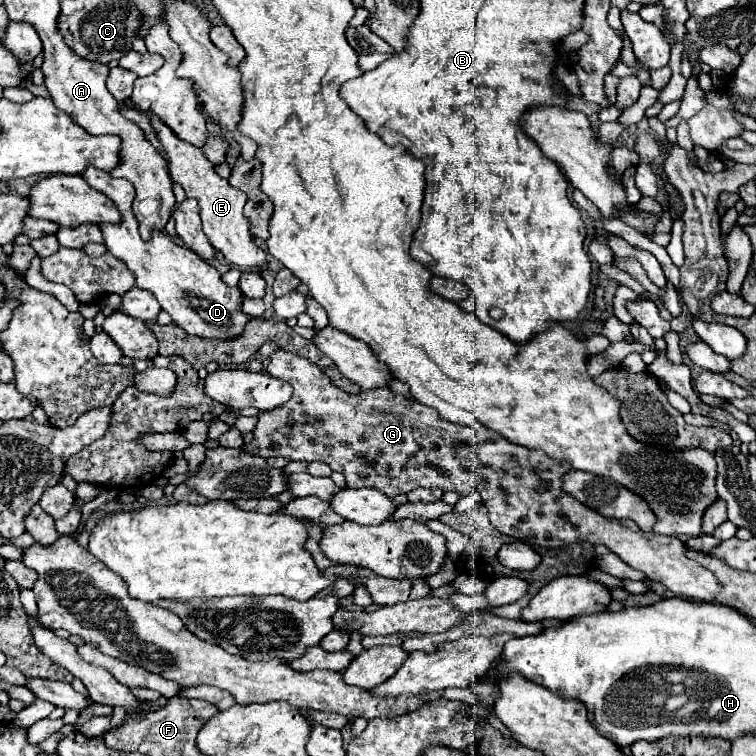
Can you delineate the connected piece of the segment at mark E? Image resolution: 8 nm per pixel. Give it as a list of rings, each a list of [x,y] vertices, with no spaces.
[[[150,118],[150,126],[156,132],[156,138],[162,142],[164,146],[164,158],[170,164],[170,176],[174,182],[178,182],[188,198],[198,200],[200,204],[200,218],[202,224],[206,226],[206,236],[210,240],[210,244],[220,250],[224,254],[226,260],[230,260],[232,264],[250,268],[250,266],[264,266],[266,264],[266,254],[264,250],[254,242],[252,234],[250,234],[250,226],[248,220],[242,214],[242,208],[246,204],[246,194],[238,188],[232,188],[228,184],[228,180],[220,178],[214,170],[214,166],[210,164],[210,160],[202,154],[200,148],[188,144],[186,140],[180,140],[170,128],[164,128],[164,124],[154,124],[156,120]]]

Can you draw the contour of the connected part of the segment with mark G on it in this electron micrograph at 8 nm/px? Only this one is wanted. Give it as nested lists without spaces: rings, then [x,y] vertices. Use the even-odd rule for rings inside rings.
[[[280,348],[280,350],[274,350],[274,352],[270,354],[266,372],[268,372],[270,376],[280,378],[280,380],[284,380],[284,382],[288,382],[288,384],[292,386],[292,400],[288,400],[288,404],[282,404],[280,408],[274,408],[274,412],[262,412],[262,414],[258,414],[258,424],[256,424],[256,428],[252,430],[254,436],[252,436],[250,442],[244,444],[242,452],[248,452],[248,454],[252,454],[252,456],[254,456],[254,454],[260,454],[262,458],[278,458],[278,456],[282,456],[282,458],[288,458],[288,460],[306,460],[306,462],[314,462],[314,460],[318,460],[318,462],[326,462],[334,472],[342,472],[342,474],[346,476],[346,484],[348,484],[348,488],[376,488],[376,490],[380,490],[382,494],[386,494],[388,498],[398,496],[398,494],[406,494],[406,492],[410,492],[410,490],[414,490],[414,488],[440,488],[440,490],[444,490],[444,492],[450,492],[450,490],[452,490],[452,492],[458,492],[460,496],[466,496],[466,494],[470,494],[472,490],[478,490],[478,492],[482,494],[482,500],[484,500],[488,512],[490,512],[490,522],[492,522],[492,526],[496,526],[502,534],[512,536],[512,538],[516,538],[516,540],[520,540],[520,542],[526,542],[526,544],[530,544],[530,546],[540,546],[540,548],[558,548],[558,546],[572,544],[572,542],[580,542],[580,540],[582,540],[582,542],[590,542],[590,544],[604,544],[604,546],[610,548],[614,554],[618,554],[628,566],[632,566],[632,568],[644,572],[644,576],[646,576],[648,580],[654,580],[654,582],[664,584],[668,590],[672,590],[672,592],[674,592],[676,596],[680,596],[680,598],[700,600],[700,602],[714,602],[716,596],[718,596],[718,592],[720,592],[720,584],[718,584],[716,576],[714,576],[708,568],[700,566],[698,562],[694,562],[694,560],[690,560],[690,558],[686,556],[686,546],[684,546],[682,540],[678,540],[678,538],[674,538],[674,536],[656,536],[654,532],[644,532],[644,530],[638,528],[638,524],[634,524],[634,520],[604,518],[604,516],[600,516],[598,512],[594,512],[594,510],[586,508],[584,504],[580,504],[580,502],[578,502],[576,498],[572,498],[570,494],[564,494],[564,492],[562,492],[562,476],[570,470],[566,462],[560,464],[560,462],[548,458],[544,452],[528,450],[528,448],[520,448],[518,444],[510,444],[506,438],[502,438],[500,434],[496,434],[496,432],[484,428],[484,426],[480,426],[480,428],[476,430],[476,428],[470,428],[470,426],[450,424],[450,422],[442,420],[434,408],[424,406],[424,404],[416,402],[414,398],[406,398],[406,396],[402,396],[402,394],[396,394],[396,392],[392,392],[390,388],[372,388],[372,392],[348,394],[348,392],[336,388],[336,386],[328,380],[328,376],[324,376],[324,372],[322,372],[316,364],[312,364],[310,360],[300,358],[300,356],[292,354],[292,352],[284,352],[282,348]]]

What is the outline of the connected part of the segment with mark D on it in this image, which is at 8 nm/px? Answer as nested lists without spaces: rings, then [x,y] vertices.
[[[86,168],[82,178],[102,194],[106,194],[122,214],[120,224],[100,224],[104,234],[104,244],[112,256],[122,260],[128,270],[136,276],[136,286],[148,290],[156,296],[162,310],[166,310],[176,324],[180,324],[188,334],[202,338],[234,338],[242,332],[242,326],[248,322],[244,312],[238,312],[240,290],[222,282],[220,272],[214,266],[204,264],[190,248],[174,244],[166,232],[154,232],[150,240],[142,240],[138,232],[138,220],[132,214],[132,182],[112,178],[108,172],[96,168]]]

